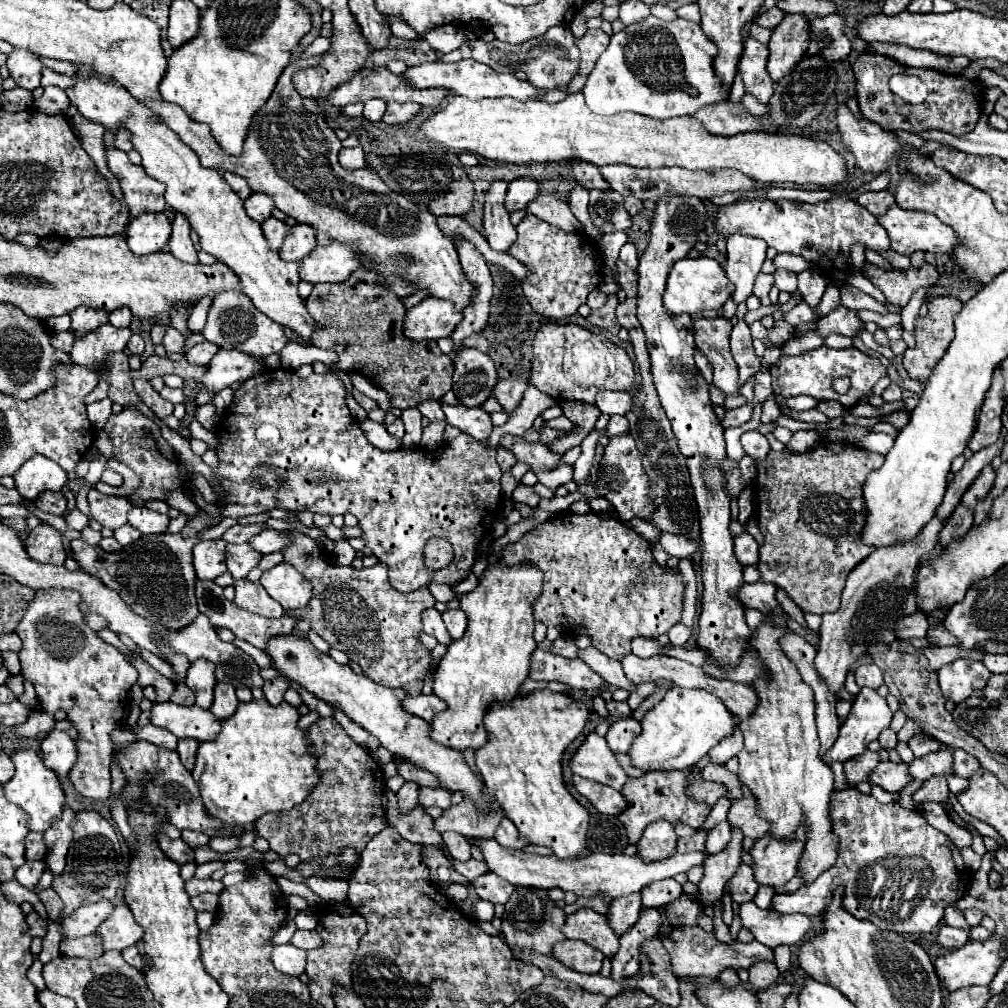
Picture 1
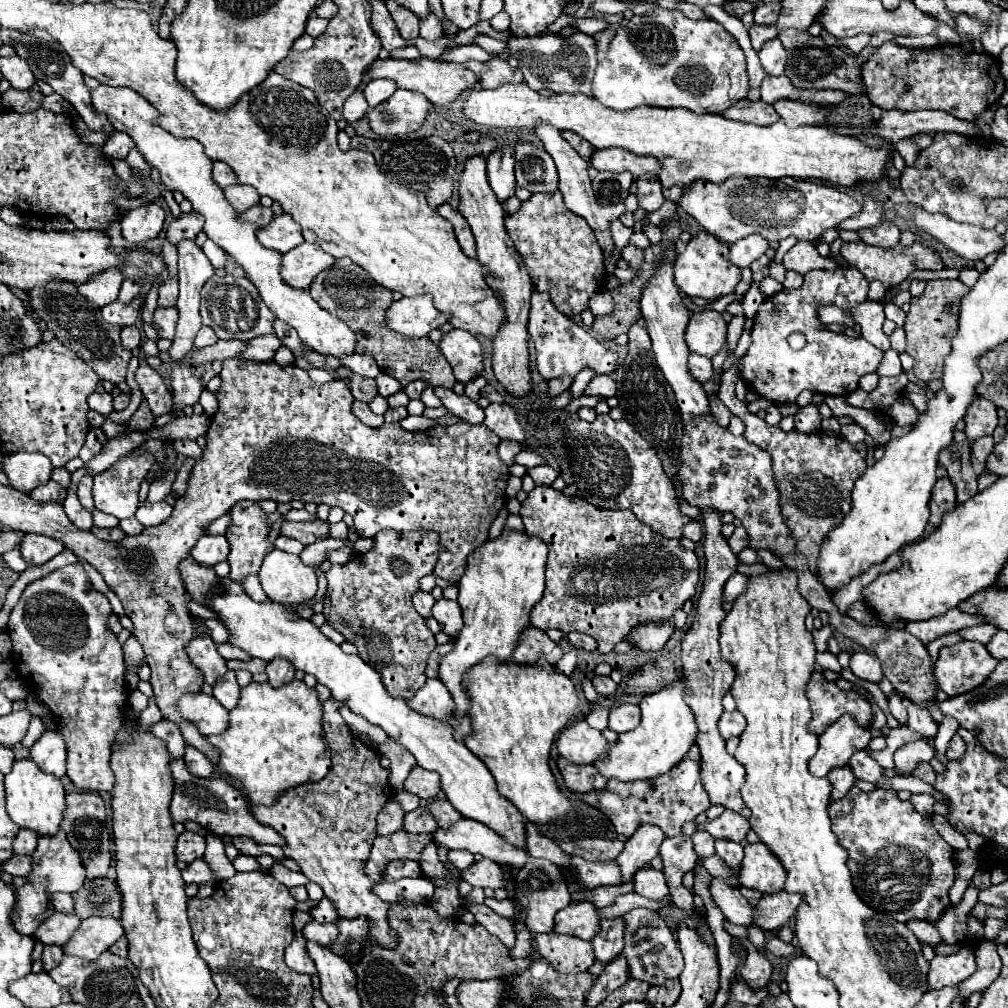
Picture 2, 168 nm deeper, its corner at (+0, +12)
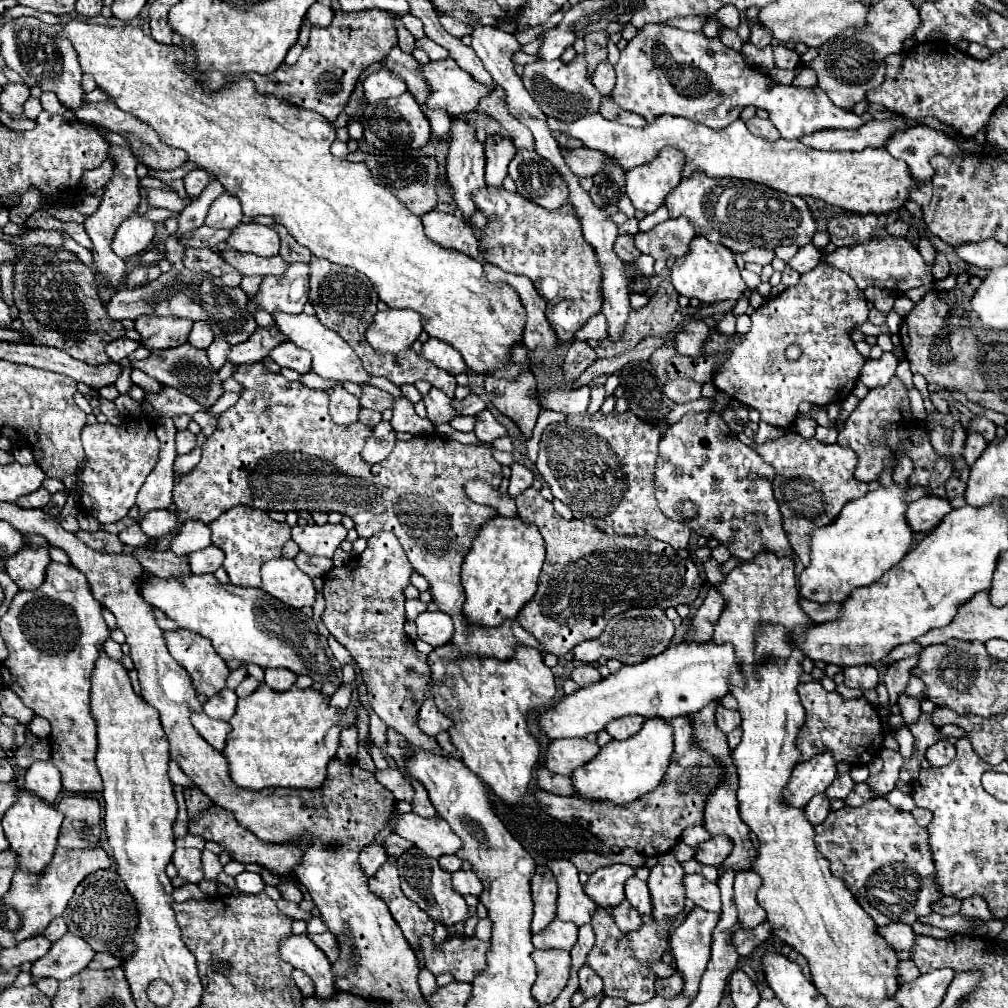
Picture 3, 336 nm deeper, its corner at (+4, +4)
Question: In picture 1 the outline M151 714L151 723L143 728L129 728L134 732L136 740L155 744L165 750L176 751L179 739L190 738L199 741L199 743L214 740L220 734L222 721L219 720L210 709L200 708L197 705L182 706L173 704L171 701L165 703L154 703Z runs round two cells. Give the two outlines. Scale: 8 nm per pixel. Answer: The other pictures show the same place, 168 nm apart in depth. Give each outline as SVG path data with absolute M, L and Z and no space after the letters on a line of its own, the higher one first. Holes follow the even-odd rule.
M171 701L163 704L155 702L150 711L151 724L167 729L177 739L190 738L203 743L214 740L221 732L222 721L210 709L197 705L179 706Z
M147 724L143 728L129 728L134 732L136 740L149 742L149 744L155 744L159 748L165 748L165 750L176 751L179 739L175 737L175 734L168 732L167 729L155 727L154 724Z

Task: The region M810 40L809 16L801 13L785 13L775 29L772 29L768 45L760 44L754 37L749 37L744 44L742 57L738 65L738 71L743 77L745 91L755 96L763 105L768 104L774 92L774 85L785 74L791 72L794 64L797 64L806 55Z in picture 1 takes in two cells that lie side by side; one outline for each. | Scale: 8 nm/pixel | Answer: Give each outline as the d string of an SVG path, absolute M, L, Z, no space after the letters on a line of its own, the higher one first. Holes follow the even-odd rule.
M785 13L775 29L772 29L768 43L769 59L767 71L771 79L779 82L791 72L806 55L810 40L809 16L801 13Z
M749 37L744 44L738 65L738 71L745 83L745 91L755 96L763 105L768 104L776 85L767 71L768 59L768 45L760 44L754 37Z

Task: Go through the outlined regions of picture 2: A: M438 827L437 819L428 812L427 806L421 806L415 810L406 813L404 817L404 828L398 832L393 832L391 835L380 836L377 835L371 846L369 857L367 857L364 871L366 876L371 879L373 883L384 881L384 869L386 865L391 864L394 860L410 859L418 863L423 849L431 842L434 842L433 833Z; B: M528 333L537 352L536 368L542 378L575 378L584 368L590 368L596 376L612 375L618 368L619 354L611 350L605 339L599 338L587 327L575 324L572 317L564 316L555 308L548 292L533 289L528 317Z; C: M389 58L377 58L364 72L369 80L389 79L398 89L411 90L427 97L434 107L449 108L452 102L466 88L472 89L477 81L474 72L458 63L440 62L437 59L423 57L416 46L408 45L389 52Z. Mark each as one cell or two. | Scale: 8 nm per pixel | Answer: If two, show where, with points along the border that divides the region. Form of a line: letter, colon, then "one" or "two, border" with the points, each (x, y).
A: two, border (403, 828), (411, 832), (428, 832), (431, 834)
B: one
C: two, border (422, 57), (414, 59), (389, 58)

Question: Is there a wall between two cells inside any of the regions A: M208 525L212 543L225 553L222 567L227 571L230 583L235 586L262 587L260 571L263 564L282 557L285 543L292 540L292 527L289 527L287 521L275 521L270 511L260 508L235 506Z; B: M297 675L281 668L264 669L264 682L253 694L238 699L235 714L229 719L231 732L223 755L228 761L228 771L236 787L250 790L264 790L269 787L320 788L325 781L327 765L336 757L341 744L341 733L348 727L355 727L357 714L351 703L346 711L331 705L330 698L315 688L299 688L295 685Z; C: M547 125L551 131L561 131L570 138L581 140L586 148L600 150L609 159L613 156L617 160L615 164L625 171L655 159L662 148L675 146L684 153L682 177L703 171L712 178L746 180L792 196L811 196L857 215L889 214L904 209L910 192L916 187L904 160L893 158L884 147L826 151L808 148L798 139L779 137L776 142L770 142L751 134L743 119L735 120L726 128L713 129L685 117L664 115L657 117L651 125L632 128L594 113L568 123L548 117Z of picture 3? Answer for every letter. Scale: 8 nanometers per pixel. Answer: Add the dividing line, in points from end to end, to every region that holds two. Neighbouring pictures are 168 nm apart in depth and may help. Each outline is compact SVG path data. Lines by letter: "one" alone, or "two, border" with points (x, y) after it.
A: one
B: two, border (264, 680), (269, 687), (277, 691), (283, 691), (294, 685)
C: one

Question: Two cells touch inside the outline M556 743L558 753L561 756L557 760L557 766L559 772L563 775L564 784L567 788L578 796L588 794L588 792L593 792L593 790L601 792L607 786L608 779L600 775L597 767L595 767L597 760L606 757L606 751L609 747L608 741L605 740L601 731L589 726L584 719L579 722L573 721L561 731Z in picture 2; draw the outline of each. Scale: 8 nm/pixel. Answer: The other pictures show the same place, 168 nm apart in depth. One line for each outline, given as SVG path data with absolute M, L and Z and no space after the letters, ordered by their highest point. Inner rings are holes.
M584 719L572 722L557 737L557 750L569 762L581 765L594 764L606 757L609 744L601 731L587 724Z
M560 757L557 760L559 772L563 775L565 786L576 795L588 794L593 790L601 792L607 786L607 778L600 775L594 764L581 765Z

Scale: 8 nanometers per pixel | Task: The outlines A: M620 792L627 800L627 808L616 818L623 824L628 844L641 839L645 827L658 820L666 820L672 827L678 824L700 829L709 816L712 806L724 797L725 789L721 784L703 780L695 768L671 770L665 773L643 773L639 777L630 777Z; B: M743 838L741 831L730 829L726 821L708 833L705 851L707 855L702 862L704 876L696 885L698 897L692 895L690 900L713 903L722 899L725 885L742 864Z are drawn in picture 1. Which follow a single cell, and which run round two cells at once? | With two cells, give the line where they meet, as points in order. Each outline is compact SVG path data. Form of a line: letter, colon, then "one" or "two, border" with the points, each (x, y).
A: two, border (694, 771), (687, 780), (687, 792), (693, 797), (705, 801), (711, 807)
B: two, border (732, 829), (726, 847), (719, 853), (707, 854)

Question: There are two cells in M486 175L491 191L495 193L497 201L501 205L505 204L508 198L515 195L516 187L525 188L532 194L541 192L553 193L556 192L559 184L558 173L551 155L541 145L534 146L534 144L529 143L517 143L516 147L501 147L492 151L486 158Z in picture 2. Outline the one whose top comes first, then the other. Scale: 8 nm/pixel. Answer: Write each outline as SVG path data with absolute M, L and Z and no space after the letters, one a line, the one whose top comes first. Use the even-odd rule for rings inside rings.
M517 143L514 147L515 167L514 174L517 187L525 188L529 193L553 193L558 189L559 178L555 163L551 155L541 145L534 146L529 143Z
M514 147L497 148L486 158L486 175L489 187L501 205L515 195L517 183L514 167Z

